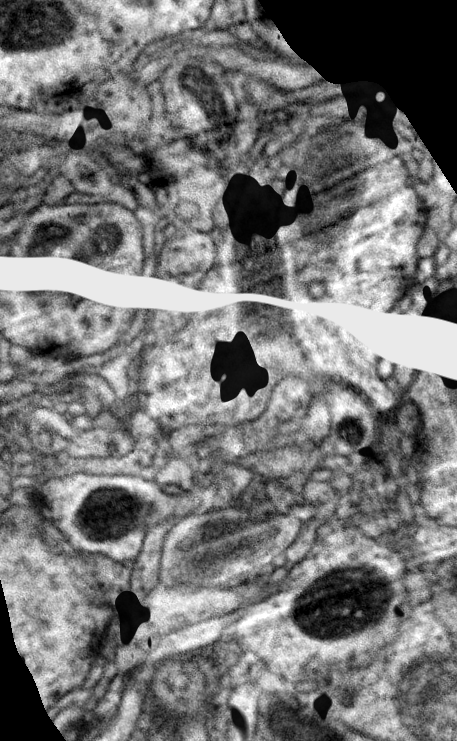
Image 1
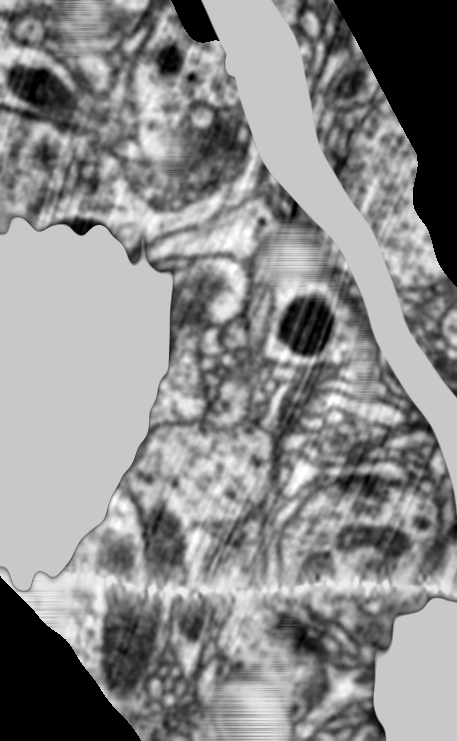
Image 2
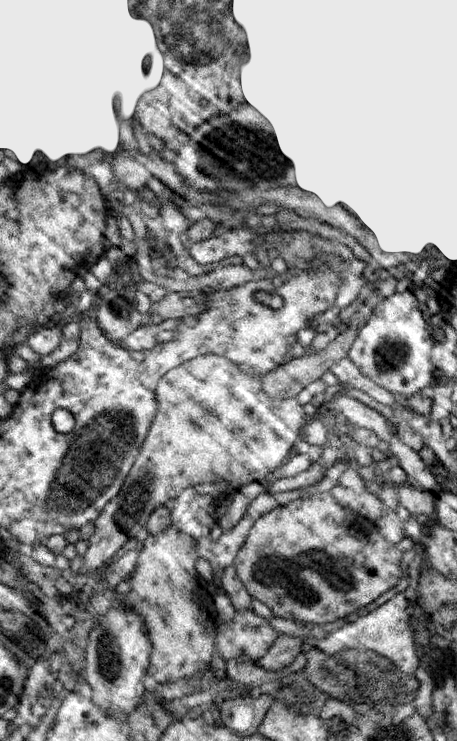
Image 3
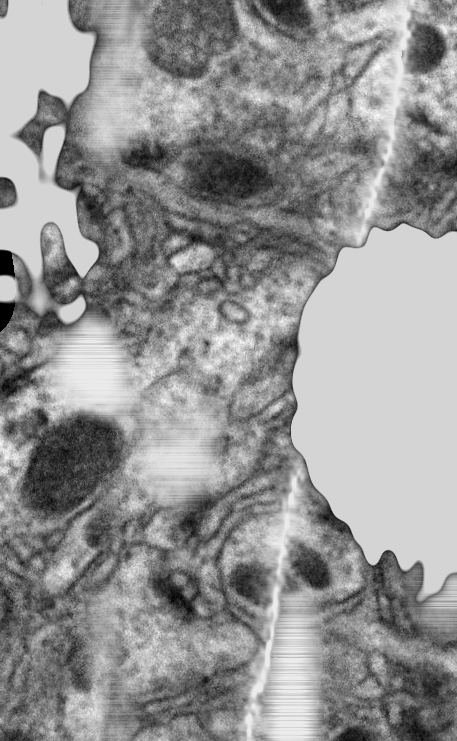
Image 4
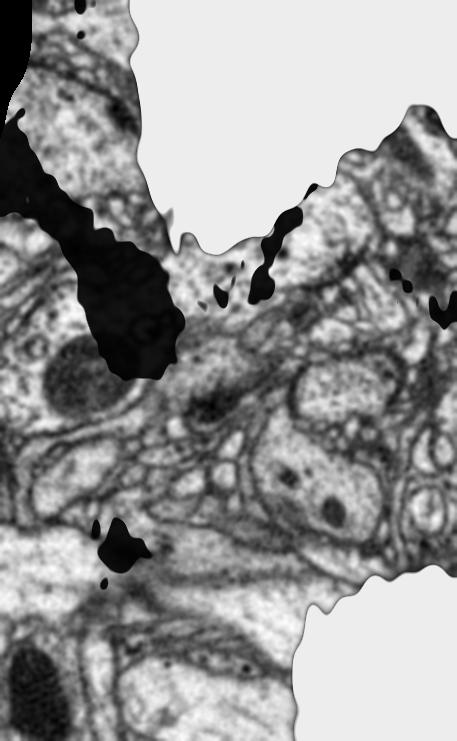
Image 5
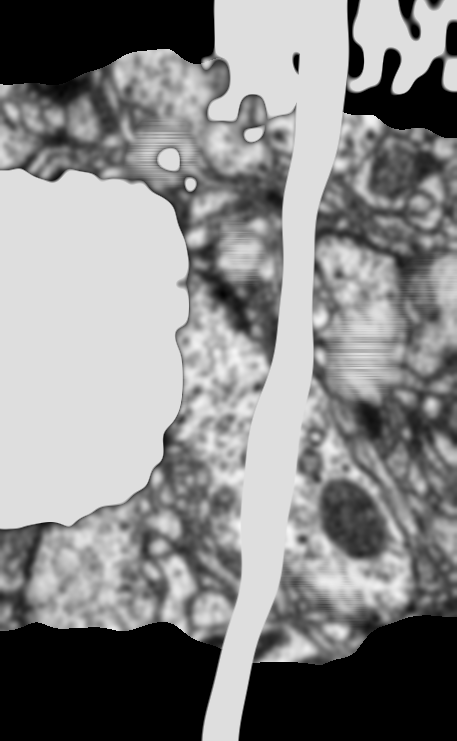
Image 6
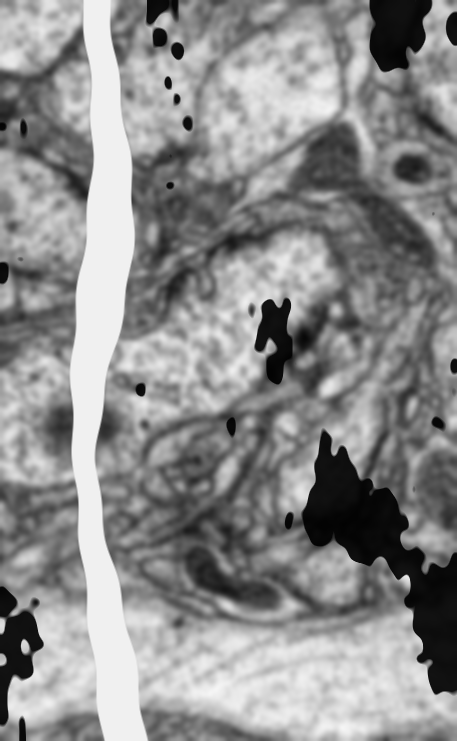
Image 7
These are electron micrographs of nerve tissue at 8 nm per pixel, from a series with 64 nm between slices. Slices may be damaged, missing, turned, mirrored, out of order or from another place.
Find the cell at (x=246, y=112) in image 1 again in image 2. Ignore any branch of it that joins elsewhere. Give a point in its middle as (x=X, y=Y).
(x=208, y=690)

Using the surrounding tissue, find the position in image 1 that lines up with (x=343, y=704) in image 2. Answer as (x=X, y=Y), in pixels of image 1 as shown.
(x=109, y=101)

